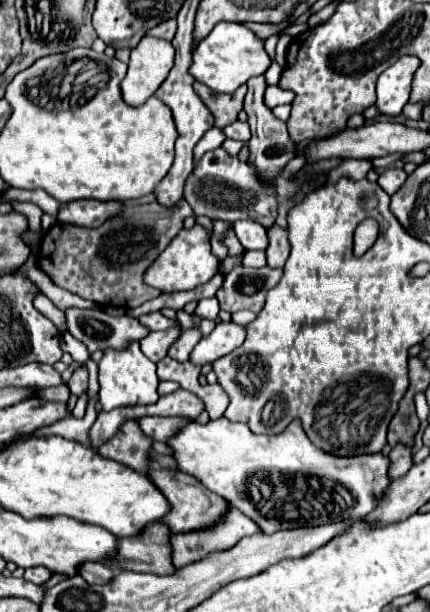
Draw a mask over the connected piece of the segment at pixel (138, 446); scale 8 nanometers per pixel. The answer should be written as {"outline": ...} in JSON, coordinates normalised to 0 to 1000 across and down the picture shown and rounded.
{"outline":[[[302,686],[302,690],[288,690],[288,696],[279,696],[279,703],[228,732],[228,739],[242,748],[284,755],[340,775],[349,761],[349,752],[344,752],[349,729],[353,729],[353,719],[326,703],[326,696],[312,686]]]}

